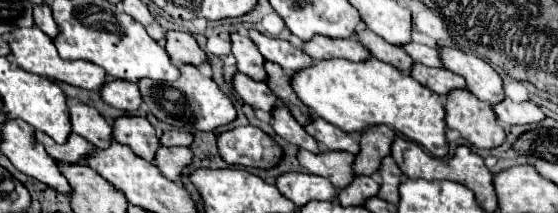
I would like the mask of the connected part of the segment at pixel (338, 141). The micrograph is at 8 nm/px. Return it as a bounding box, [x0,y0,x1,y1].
[306,118,358,154]

